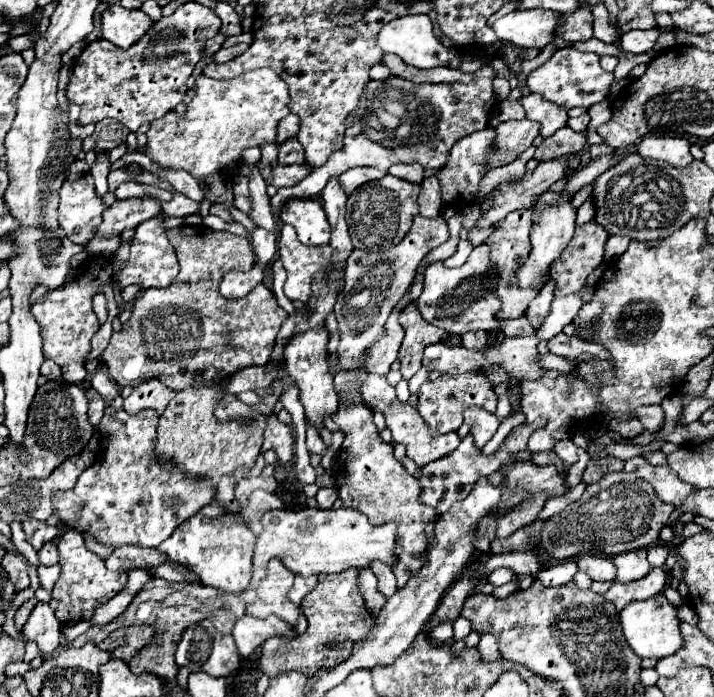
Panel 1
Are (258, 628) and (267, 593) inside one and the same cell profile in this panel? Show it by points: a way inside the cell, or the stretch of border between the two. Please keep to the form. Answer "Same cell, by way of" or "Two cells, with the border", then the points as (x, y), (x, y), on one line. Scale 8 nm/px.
Two cells, with the border (246, 614), (258, 618), (276, 615), (279, 619), (289, 623), (289, 625), (295, 626)

